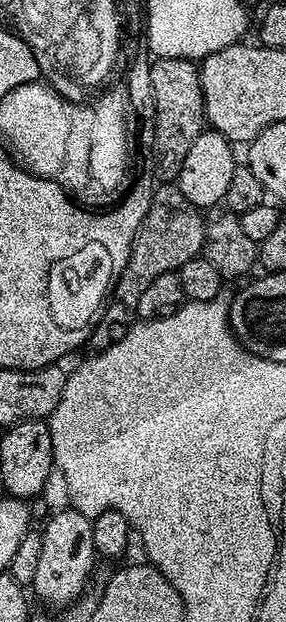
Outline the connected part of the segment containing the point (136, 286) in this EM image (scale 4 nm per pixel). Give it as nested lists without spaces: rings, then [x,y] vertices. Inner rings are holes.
[[[159,185],[134,238],[126,267],[114,284],[112,297],[98,325],[90,333],[89,345],[94,346],[95,351],[99,351],[106,349],[112,342],[119,342],[126,335],[131,323],[135,321],[137,304],[148,284],[152,284],[156,276],[177,272],[184,264],[199,257],[203,253],[205,244],[206,218],[203,211],[190,203],[188,196],[180,192],[178,185]]]

